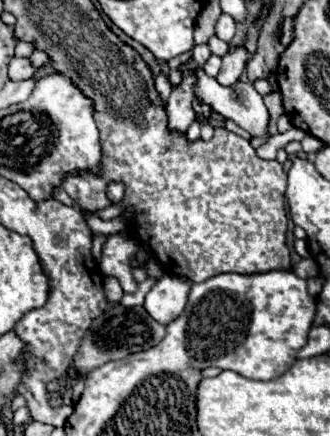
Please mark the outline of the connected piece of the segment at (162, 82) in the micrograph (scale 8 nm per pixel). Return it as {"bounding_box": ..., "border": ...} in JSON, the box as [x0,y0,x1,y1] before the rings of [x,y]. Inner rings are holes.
{"bounding_box":[155,72,171,102],"border":[[[159,72],[159,74],[157,74],[157,78],[155,78],[155,86],[157,86],[157,92],[159,92],[161,100],[163,100],[163,102],[167,102],[167,96],[169,96],[169,92],[171,92],[169,76],[167,76],[167,74],[163,74],[163,72]]]}

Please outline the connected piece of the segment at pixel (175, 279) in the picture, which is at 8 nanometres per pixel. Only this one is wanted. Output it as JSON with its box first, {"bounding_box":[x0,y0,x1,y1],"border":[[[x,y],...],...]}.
{"bounding_box":[145,274,191,324],"border":[[[165,274],[149,290],[149,294],[145,298],[145,310],[157,322],[169,324],[183,312],[183,308],[187,304],[189,288],[191,288],[191,284],[187,278],[181,278],[175,274]]]}

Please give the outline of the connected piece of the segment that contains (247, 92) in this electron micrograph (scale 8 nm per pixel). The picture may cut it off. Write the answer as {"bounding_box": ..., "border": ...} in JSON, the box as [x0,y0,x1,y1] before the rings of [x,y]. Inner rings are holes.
{"bounding_box":[183,60,269,138],"border":[[[191,60],[183,66],[183,70],[193,70],[197,74],[197,90],[195,90],[195,96],[201,98],[203,102],[207,102],[215,112],[219,112],[223,118],[229,118],[233,120],[235,124],[239,124],[243,130],[247,130],[251,136],[263,136],[263,138],[269,138],[269,132],[267,132],[267,126],[269,126],[269,110],[267,106],[263,104],[263,96],[253,88],[251,82],[237,82],[229,88],[221,86],[217,80],[209,78],[203,70],[199,70]]]}

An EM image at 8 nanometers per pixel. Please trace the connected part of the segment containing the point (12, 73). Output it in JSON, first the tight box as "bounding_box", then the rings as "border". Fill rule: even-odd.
{"bounding_box":[7,58,35,82],"border":[[[13,58],[11,60],[9,72],[7,72],[9,80],[15,80],[15,82],[29,80],[29,78],[33,78],[33,74],[35,74],[35,70],[31,68],[31,64],[29,64],[27,58]]]}

